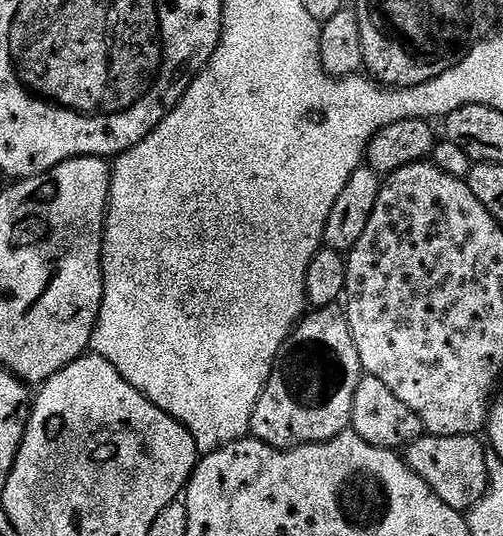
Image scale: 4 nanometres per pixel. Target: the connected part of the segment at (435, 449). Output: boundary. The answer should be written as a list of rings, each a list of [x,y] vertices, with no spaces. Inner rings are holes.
[[[421,433],[421,436],[410,445],[409,452],[404,452],[403,458],[412,471],[420,477],[443,502],[463,513],[484,477],[483,463],[485,447],[483,446],[482,440],[480,443],[477,438],[478,436],[473,433],[446,433],[444,435]]]

